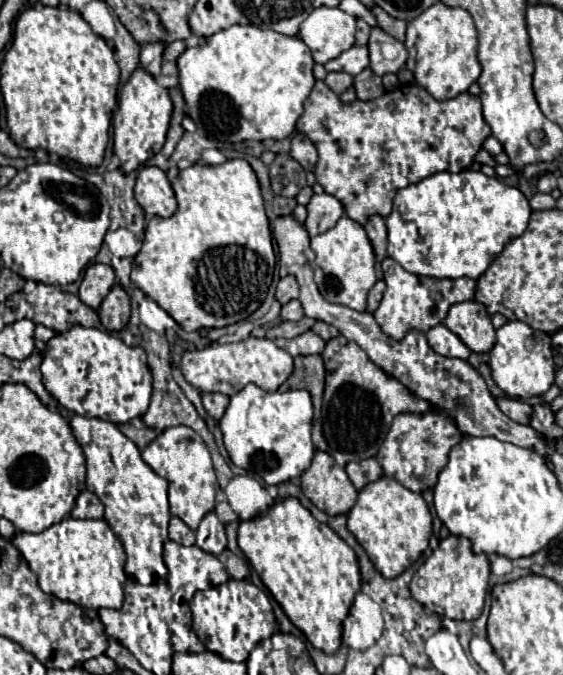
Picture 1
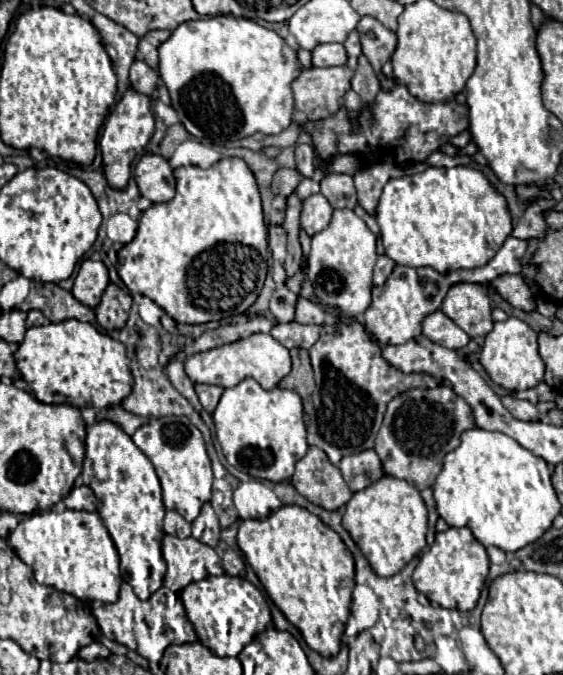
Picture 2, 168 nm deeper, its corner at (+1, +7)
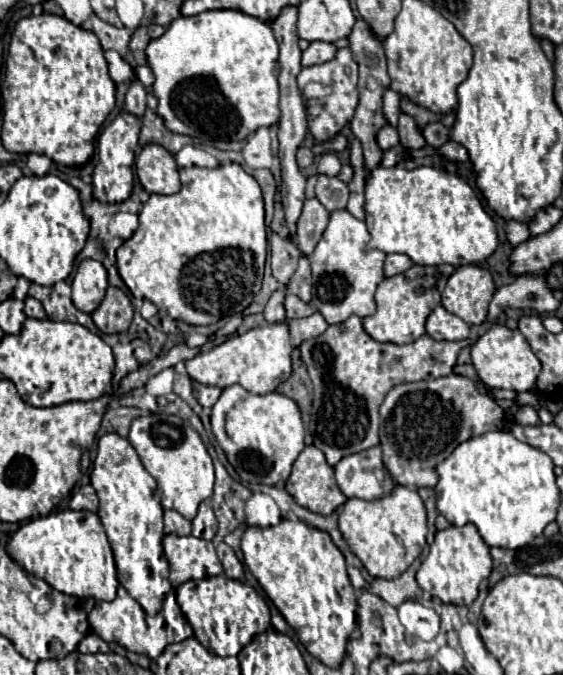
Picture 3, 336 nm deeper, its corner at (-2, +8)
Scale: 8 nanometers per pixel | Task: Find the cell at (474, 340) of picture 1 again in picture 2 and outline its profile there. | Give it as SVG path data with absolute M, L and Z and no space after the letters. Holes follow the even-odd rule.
M475 282L453 284L443 300L441 310L471 338L485 336L493 328L491 298L481 284Z

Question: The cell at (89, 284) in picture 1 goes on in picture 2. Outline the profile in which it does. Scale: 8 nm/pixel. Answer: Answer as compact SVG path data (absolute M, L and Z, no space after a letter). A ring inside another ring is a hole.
M83 260L79 266L79 272L75 276L73 282L73 290L71 294L85 306L95 308L101 300L103 290L109 284L109 276L107 276L107 268L101 260Z

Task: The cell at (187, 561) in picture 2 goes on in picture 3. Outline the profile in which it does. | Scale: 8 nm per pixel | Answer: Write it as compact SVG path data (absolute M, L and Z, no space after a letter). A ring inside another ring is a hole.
M166 535L162 545L170 563L170 583L174 589L192 579L224 573L212 541L196 539L192 535Z

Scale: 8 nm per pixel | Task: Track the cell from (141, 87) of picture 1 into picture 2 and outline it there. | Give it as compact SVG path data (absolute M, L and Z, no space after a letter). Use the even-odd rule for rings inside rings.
M131 88L123 94L123 98L117 102L115 110L107 116L103 134L99 140L99 148L103 154L103 174L107 176L107 184L111 188L125 188L131 174L131 162L137 154L143 152L147 142L151 140L155 130L155 120L151 112L151 98L133 92Z

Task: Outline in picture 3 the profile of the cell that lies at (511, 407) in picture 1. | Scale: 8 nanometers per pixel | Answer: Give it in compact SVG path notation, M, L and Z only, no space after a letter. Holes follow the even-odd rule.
M530 405L520 407L520 409L514 413L514 421L520 423L520 425L538 425L538 423L540 423L536 409L530 407Z

